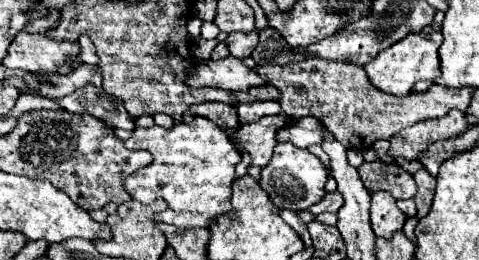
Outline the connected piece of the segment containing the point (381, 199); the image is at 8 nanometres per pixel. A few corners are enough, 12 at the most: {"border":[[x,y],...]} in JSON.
{"border":[[374,192],[370,224],[376,236],[392,238],[406,214],[392,194]]}

